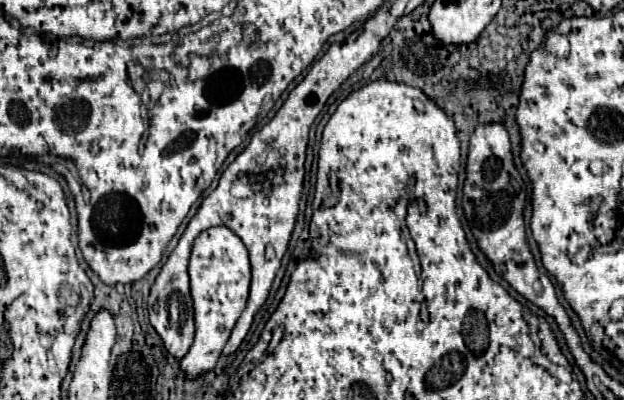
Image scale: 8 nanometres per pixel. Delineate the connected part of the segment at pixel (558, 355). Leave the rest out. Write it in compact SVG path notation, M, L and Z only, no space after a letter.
M543 321L541 327L539 327L539 339L541 339L541 351L553 361L553 363L567 363L565 355L561 353L559 345L557 345L557 339L553 335L553 331L549 329L549 325Z

